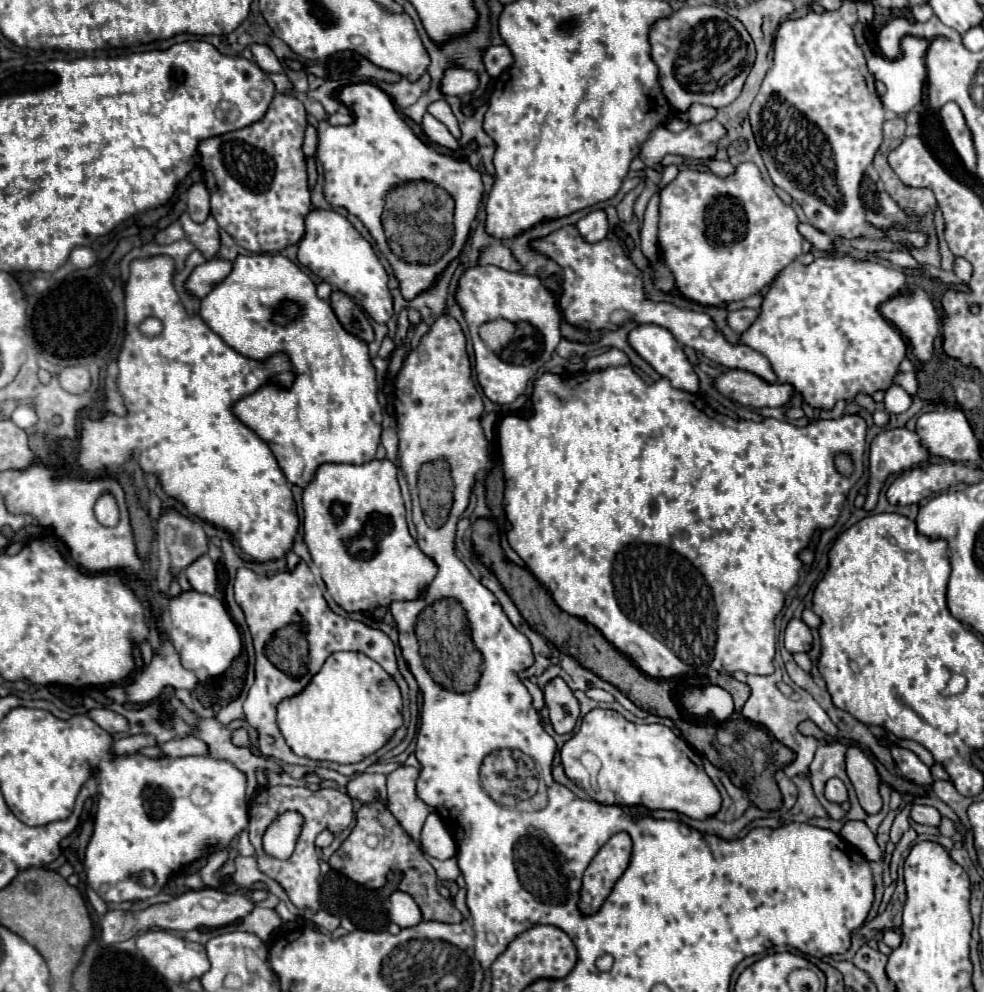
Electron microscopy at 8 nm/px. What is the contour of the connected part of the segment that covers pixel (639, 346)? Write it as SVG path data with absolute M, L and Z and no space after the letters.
M637 325L627 335L633 351L645 359L661 377L669 379L673 387L695 393L699 391L697 375L687 361L675 337L659 325Z

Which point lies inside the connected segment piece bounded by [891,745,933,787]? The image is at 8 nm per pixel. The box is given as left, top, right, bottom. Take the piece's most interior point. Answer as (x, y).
(910, 765)

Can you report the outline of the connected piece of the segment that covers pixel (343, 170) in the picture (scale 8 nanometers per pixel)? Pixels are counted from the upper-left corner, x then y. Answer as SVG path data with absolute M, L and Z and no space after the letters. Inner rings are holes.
M357 83L341 89L339 99L353 111L353 125L347 127L333 127L327 121L321 121L319 131L319 149L317 159L323 165L325 171L325 185L323 195L329 205L343 207L349 213L353 213L367 229L367 233L373 237L377 249L381 255L389 261L391 271L399 283L399 291L405 301L415 299L417 295L429 291L437 277L447 269L447 265L461 254L461 249L469 237L471 223L479 211L481 199L483 199L483 183L481 175L473 171L473 167L467 161L459 161L447 155L439 155L425 143L417 143L417 137L413 135L411 127L407 127L405 119L393 109L393 101L375 85L371 83ZM407 181L433 181L447 189L451 197L455 199L455 237L453 247L445 257L441 257L433 265L409 265L395 257L391 249L387 247L385 233L381 227L381 213L385 205L385 193L399 183Z

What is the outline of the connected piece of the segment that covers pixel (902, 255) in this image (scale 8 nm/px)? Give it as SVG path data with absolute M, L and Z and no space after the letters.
M891 251L891 253L875 253L887 261L891 261L893 265L897 267L909 267L909 269L915 269L915 267L921 267L921 263L917 263L909 253L905 251Z

